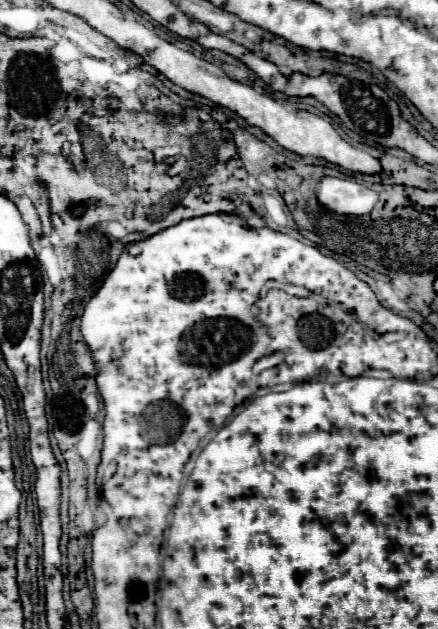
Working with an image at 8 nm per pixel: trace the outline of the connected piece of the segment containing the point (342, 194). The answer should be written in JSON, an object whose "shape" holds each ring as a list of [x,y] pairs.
{"shape":[[[325,176],[318,185],[316,195],[322,205],[344,215],[368,214],[378,200],[378,194],[374,190],[357,183],[351,176],[346,178]]]}

